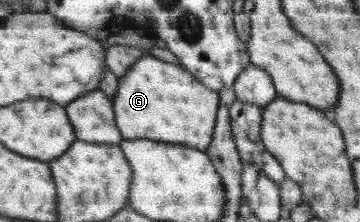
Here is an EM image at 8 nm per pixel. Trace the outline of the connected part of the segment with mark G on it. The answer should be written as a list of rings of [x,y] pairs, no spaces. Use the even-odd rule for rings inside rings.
[[[145,55],[118,78],[114,112],[123,139],[179,143],[205,152],[214,138],[219,111],[218,92],[203,86],[181,65]]]

